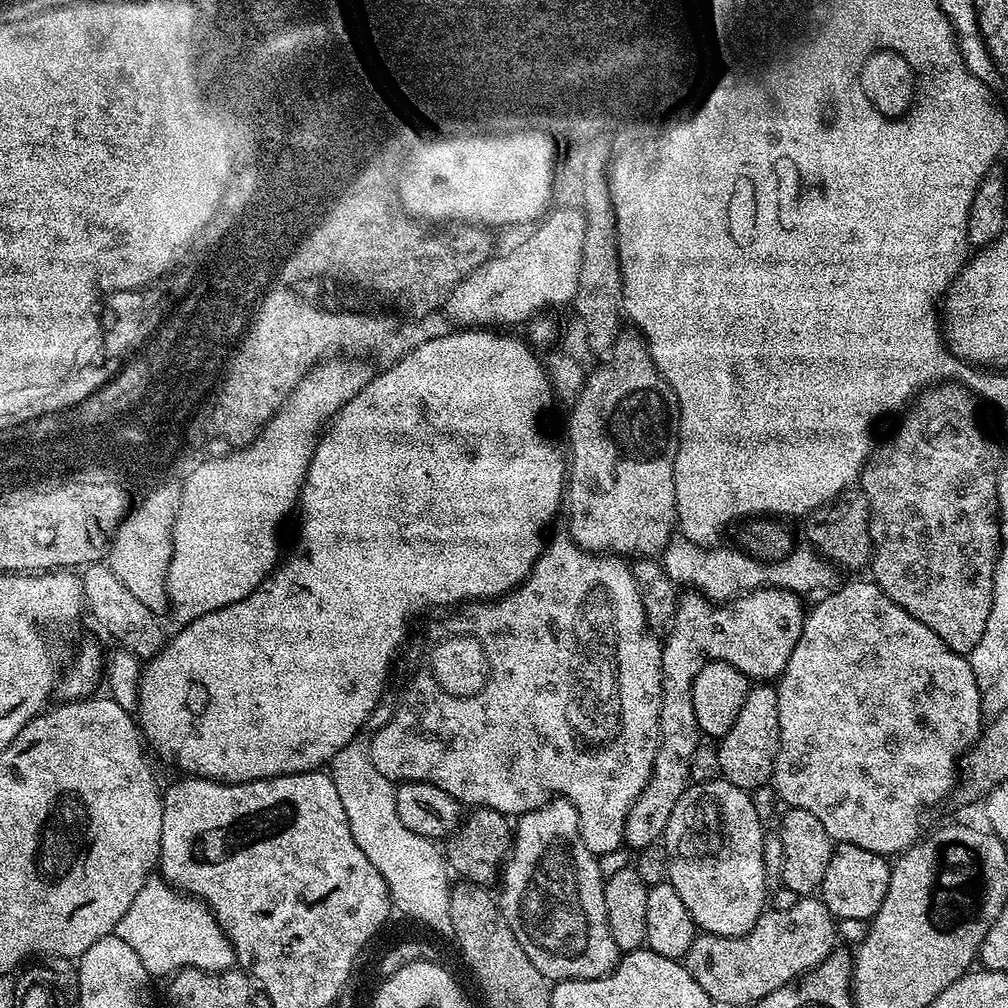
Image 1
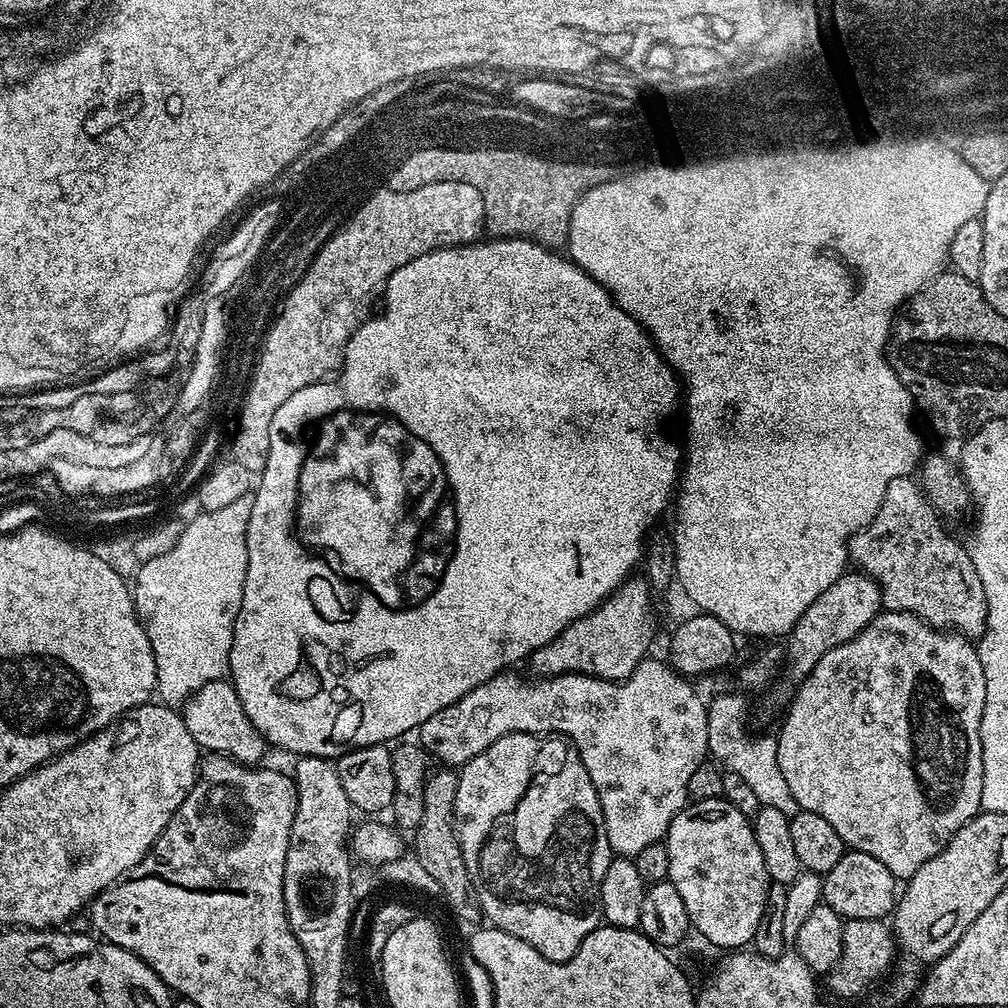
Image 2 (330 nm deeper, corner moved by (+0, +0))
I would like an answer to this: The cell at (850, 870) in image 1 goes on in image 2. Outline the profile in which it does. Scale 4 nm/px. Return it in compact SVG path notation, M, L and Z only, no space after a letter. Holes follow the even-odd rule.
M851 850L845 851L844 856L838 858L838 863L834 865L834 870L823 873L822 879L824 881L823 903L828 904L830 910L837 912L845 921L884 920L895 909L898 899L896 876L890 874L890 870L886 870L886 866L882 866L882 862L878 862L878 858L870 858L870 854L862 854Z

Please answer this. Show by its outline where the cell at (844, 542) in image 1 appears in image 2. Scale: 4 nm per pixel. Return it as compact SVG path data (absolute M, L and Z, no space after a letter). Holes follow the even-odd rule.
M912 476L894 478L894 482L886 486L878 514L874 514L872 521L848 540L848 558L880 587L880 603L887 611L908 612L919 620L925 620L932 628L954 632L976 642L984 633L988 617L986 594L978 579L978 570L974 570L974 562L970 562L967 547L951 540L940 523L941 517L925 496L924 489Z

